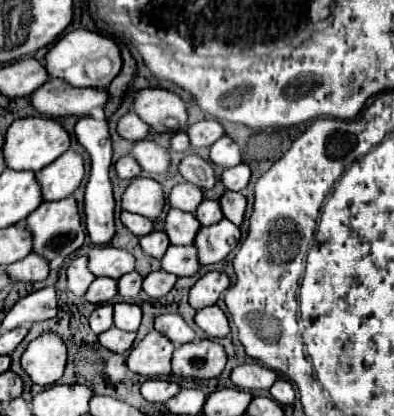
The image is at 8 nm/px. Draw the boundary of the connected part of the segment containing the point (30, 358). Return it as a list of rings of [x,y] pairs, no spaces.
[[[41,334],[33,342],[29,342],[27,350],[21,356],[21,368],[31,378],[33,384],[51,386],[63,376],[67,362],[67,348],[63,340],[53,334]]]

